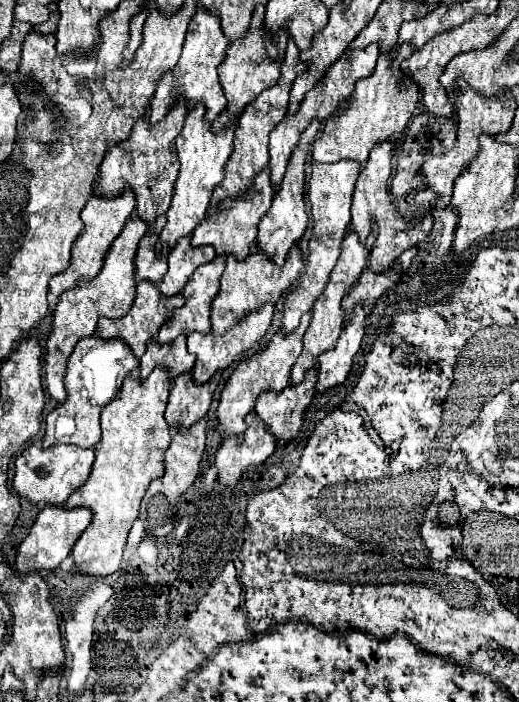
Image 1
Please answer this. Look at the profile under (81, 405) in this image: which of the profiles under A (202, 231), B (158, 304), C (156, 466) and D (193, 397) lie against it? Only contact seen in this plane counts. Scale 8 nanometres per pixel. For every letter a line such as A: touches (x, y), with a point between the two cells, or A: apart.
A: apart
B: touches (121, 340)
C: touches (106, 404)
D: apart

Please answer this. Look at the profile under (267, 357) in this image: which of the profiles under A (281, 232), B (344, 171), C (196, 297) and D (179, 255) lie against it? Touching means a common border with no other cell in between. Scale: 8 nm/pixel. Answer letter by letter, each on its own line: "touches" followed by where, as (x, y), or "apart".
A: apart
B: touches (296, 328)
C: apart
D: apart

